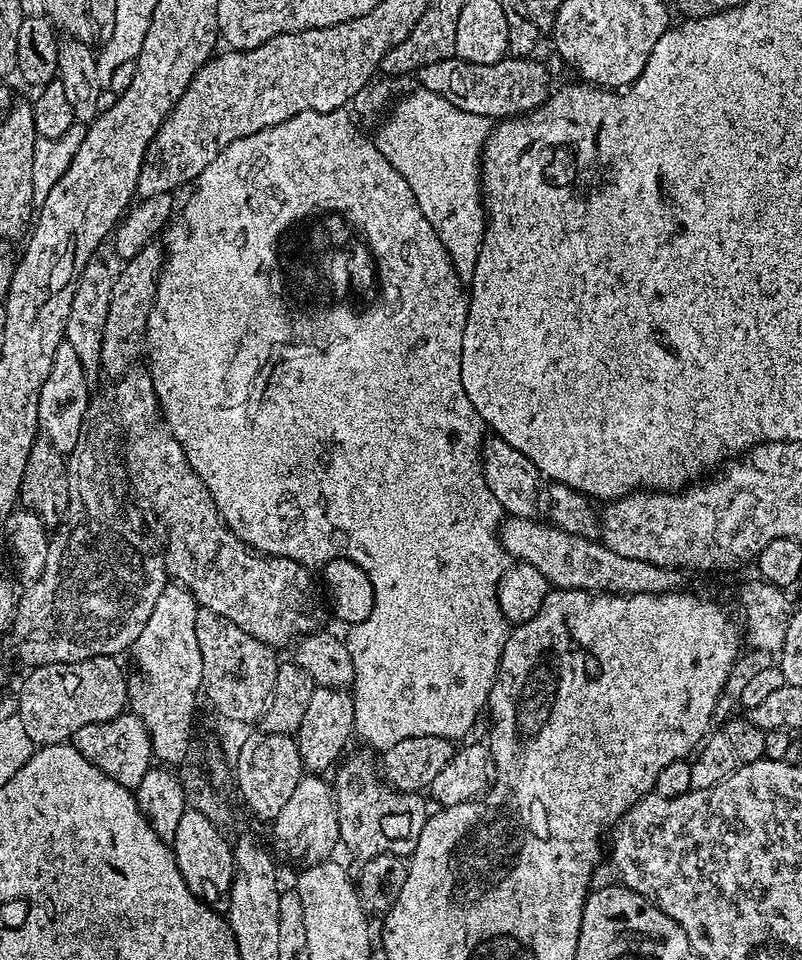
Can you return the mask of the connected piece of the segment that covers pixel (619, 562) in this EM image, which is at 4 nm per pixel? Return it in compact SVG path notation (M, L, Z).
M508 516L500 525L500 544L513 561L534 566L557 589L580 588L583 592L633 596L675 592L681 587L681 573L674 568L654 566L634 558L614 554L603 542L572 536L551 523L539 524L539 519Z

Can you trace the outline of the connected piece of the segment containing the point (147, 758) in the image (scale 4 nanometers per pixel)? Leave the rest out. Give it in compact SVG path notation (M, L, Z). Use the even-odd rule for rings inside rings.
M131 710L110 718L110 722L90 722L90 726L82 726L82 730L75 732L70 742L78 750L78 754L98 766L98 770L114 778L114 782L133 790L154 766L150 734L142 718Z

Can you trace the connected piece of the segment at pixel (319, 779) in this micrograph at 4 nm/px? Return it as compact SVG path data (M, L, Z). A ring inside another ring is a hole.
M305 774L298 786L294 786L294 794L290 794L286 806L282 806L282 814L278 814L274 821L277 838L296 860L327 861L333 855L332 847L337 847L340 827L336 813L336 798L332 795L331 783L324 779L320 774Z

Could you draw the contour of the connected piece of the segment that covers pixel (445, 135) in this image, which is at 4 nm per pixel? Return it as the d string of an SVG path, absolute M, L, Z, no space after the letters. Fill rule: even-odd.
M423 90L415 91L405 100L397 99L391 105L392 113L377 130L374 143L379 152L390 162L390 166L394 166L394 170L398 170L402 178L406 178L406 186L410 186L418 202L418 210L422 210L426 222L430 222L430 226L434 228L434 234L442 242L446 254L456 268L456 275L468 278L471 277L478 262L478 254L484 241L486 213L480 182L480 155L484 153L484 143L488 141L488 135L492 133L494 124L487 116L466 114L466 110L450 106L450 102L446 102L446 98L438 98L438 94L430 94Z

